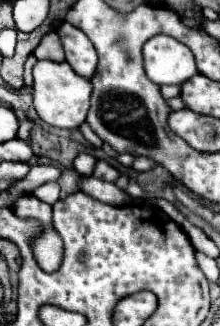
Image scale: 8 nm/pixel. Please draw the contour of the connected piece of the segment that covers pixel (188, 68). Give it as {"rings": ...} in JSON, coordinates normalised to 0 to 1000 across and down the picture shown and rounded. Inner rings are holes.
{"rings":[[[709,107],[655,132],[655,212],[718,261],[827,261],[900,224],[873,156],[791,113]]]}

